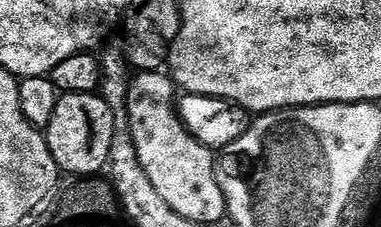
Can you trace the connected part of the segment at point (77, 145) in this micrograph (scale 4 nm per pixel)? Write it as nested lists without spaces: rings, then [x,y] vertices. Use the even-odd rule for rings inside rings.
[[[64,93],[52,111],[52,119],[44,126],[50,154],[63,174],[75,173],[78,179],[101,174],[107,168],[114,138],[113,113],[98,93]]]

